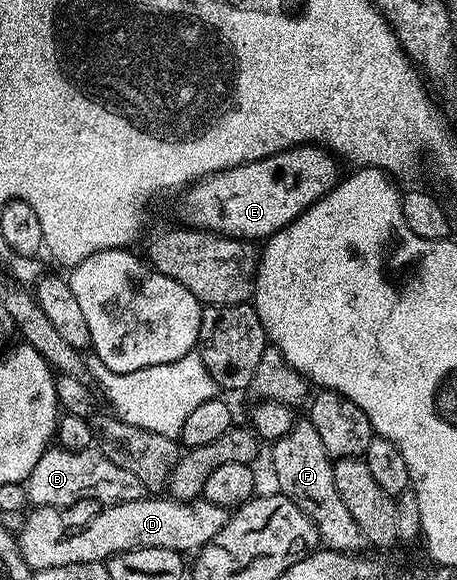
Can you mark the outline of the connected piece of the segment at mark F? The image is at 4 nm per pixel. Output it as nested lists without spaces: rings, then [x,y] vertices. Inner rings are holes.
[[[297,419],[294,427],[282,439],[271,442],[272,473],[276,476],[275,488],[286,499],[290,499],[312,520],[318,531],[323,548],[333,549],[339,553],[359,554],[366,542],[362,535],[362,527],[354,523],[354,515],[350,515],[350,507],[342,503],[342,495],[338,495],[338,486],[334,483],[333,458],[328,456],[326,447],[322,447],[322,439],[310,419]]]

